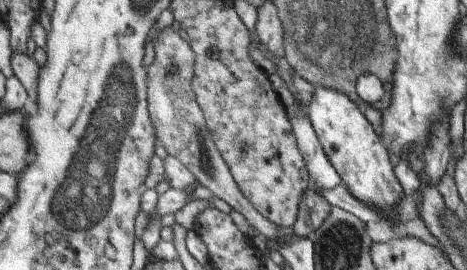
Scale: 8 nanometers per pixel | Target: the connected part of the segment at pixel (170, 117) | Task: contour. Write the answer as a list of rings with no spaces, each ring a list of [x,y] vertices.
[[[171,25],[162,30],[157,27],[151,31],[150,35],[154,58],[146,69],[146,106],[157,143],[163,146],[168,155],[175,157],[193,175],[199,185],[207,189],[215,198],[225,201],[232,210],[241,213],[247,223],[259,235],[263,235],[263,239],[275,241],[277,226],[263,219],[249,204],[248,199],[243,197],[228,167],[218,154],[215,145],[210,141],[204,117],[191,89],[194,61],[189,41],[181,38],[178,31],[174,31]]]

